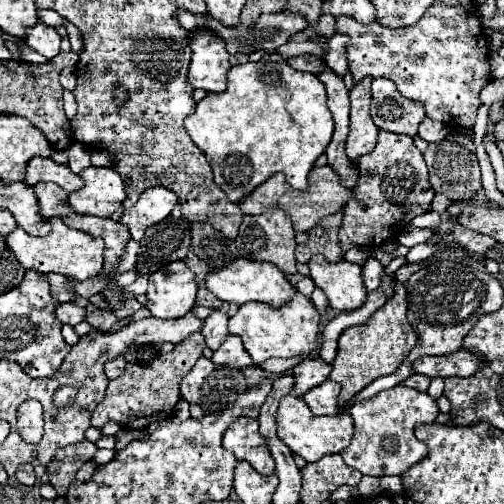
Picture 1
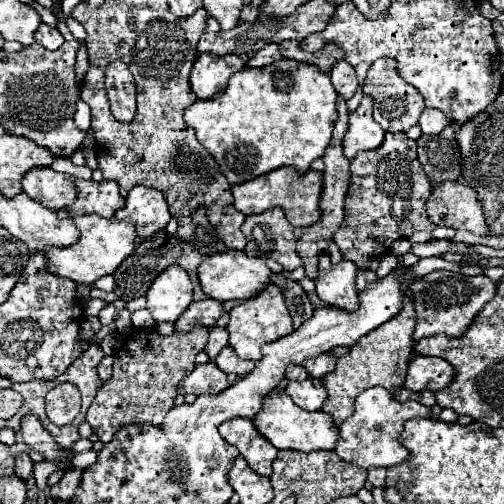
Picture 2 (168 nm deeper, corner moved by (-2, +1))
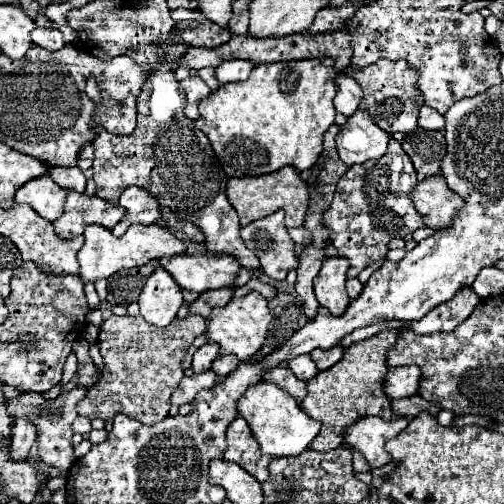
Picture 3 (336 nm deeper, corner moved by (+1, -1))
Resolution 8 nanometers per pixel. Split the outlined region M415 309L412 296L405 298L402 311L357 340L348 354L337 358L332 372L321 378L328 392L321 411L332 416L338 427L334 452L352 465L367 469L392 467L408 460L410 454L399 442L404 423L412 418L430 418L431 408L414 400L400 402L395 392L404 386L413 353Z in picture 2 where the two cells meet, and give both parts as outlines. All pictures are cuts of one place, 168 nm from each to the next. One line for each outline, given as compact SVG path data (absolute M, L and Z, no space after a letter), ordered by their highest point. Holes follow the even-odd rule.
M409 296L405 298L402 311L399 314L357 340L350 347L348 354L337 358L334 370L321 378L322 385L328 392L328 397L324 400L321 411L332 416L336 427L354 414L356 398L364 390L382 387L386 388L392 397L395 397L395 392L404 386L410 359L414 355L415 316L413 299L412 296Z
M368 388L360 393L355 401L355 412L341 422L338 427L338 440L334 452L352 465L367 469L372 467L392 467L408 460L410 454L399 442L404 423L412 418L430 418L431 408L414 400L400 402L392 397L386 388Z

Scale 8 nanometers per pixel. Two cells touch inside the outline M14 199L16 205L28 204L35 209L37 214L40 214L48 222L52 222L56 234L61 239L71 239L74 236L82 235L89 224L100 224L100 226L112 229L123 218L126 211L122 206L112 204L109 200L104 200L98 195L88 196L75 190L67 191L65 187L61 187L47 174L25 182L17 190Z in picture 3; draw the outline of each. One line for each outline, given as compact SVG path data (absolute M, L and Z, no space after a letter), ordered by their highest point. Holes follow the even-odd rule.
M49 175L33 178L25 182L15 194L16 205L28 204L35 209L37 214L54 222L61 217L67 197L67 190L59 183L53 181Z
M69 190L62 215L52 224L61 239L71 239L82 235L89 224L112 229L123 218L125 211L122 206L112 204L98 195L88 196Z

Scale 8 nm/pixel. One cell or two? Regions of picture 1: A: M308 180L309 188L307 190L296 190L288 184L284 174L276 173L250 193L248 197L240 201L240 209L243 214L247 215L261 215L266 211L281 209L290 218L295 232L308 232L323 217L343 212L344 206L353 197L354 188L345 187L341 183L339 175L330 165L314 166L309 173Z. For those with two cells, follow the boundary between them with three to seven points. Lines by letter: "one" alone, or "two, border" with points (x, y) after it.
A: one

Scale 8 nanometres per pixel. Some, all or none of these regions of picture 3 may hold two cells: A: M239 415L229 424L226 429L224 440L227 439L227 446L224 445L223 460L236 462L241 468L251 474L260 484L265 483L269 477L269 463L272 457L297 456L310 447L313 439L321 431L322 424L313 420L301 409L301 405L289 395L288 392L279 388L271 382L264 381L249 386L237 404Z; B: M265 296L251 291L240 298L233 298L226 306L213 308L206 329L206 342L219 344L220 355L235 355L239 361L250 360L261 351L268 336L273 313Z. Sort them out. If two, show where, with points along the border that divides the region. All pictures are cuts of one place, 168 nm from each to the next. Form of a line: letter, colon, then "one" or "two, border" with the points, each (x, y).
A: two, border (239, 415), (248, 425), (258, 447), (264, 453), (272, 456)
B: one

